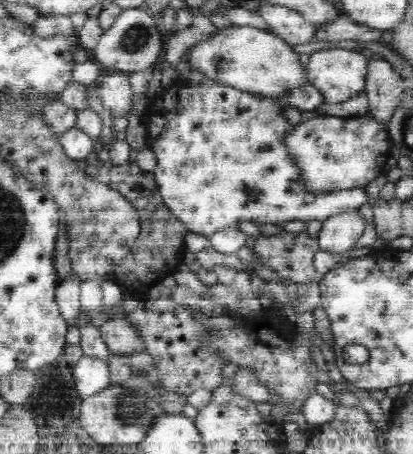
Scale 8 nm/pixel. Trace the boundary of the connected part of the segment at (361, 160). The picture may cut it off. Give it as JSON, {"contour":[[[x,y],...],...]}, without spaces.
{"contour":[[[369,113],[360,117],[321,115],[302,120],[295,126],[296,134],[288,138],[288,146],[292,146],[292,154],[296,154],[296,158],[300,158],[300,166],[304,166],[308,186],[316,186],[316,190],[321,191],[364,189],[381,175],[391,157],[390,134],[386,126]]]}

